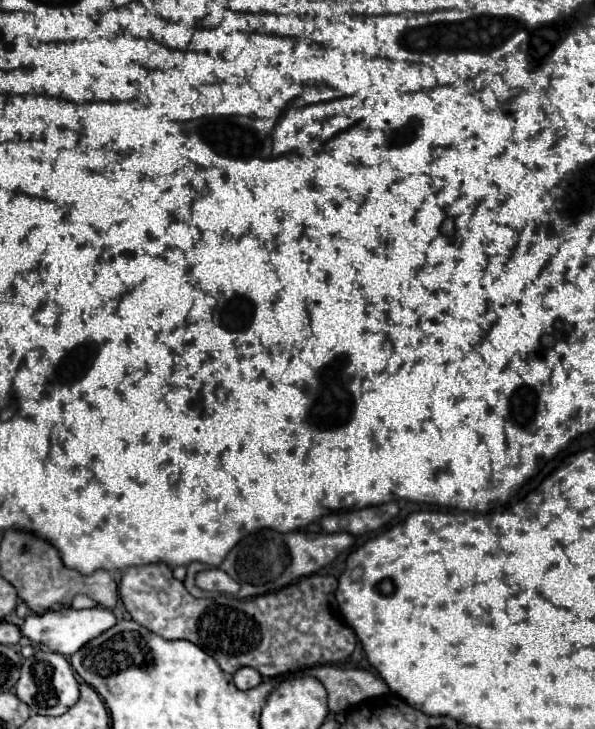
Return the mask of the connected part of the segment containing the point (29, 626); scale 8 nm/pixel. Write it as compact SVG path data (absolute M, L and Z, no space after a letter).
M71 606L59 608L59 610L47 610L43 614L29 614L23 622L21 634L27 636L33 644L43 644L49 650L71 656L75 654L83 644L87 644L91 638L97 638L101 632L111 628L117 622L111 610L107 608L85 608L85 610L75 610Z

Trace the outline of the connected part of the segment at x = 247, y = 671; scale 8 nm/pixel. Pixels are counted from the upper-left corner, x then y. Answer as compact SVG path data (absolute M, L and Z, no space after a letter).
M249 666L239 668L239 670L235 672L233 680L235 680L235 686L237 686L239 690L249 690L249 688L255 688L255 686L259 686L259 684L263 682L261 674L259 674L255 668L249 668Z

